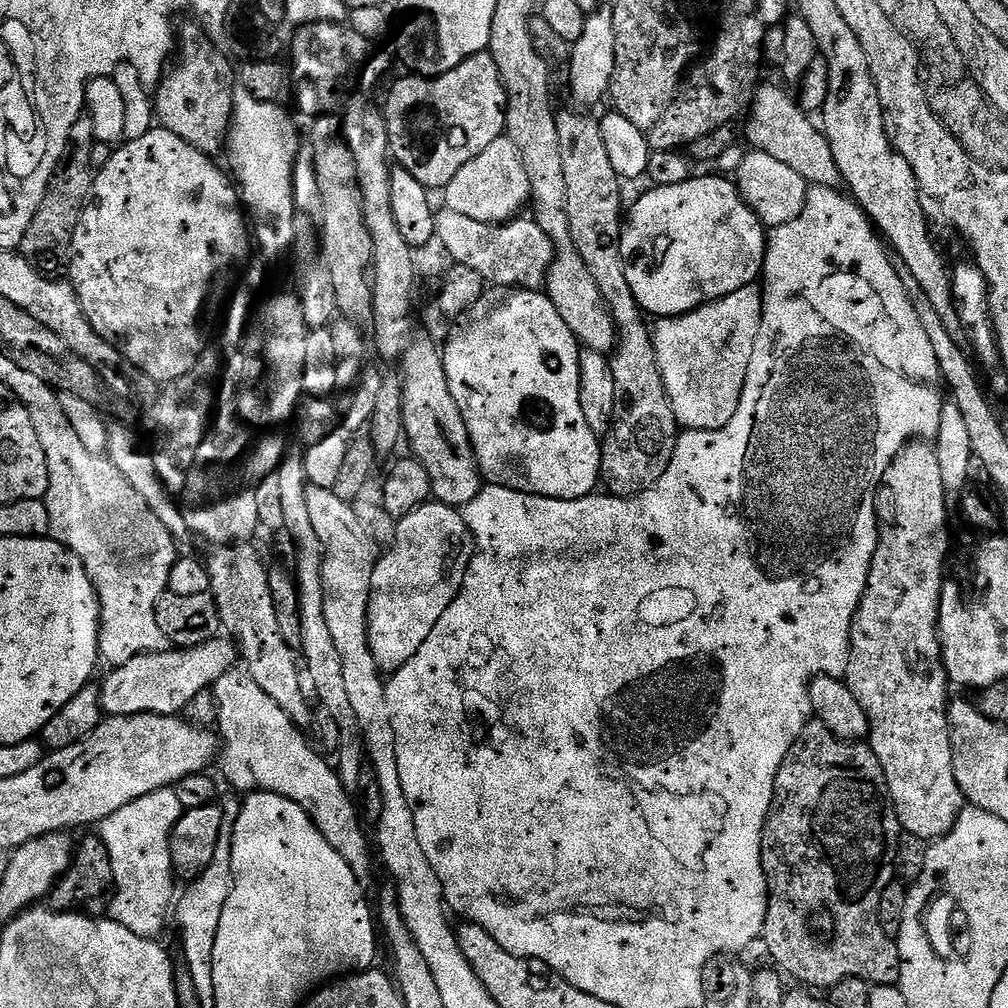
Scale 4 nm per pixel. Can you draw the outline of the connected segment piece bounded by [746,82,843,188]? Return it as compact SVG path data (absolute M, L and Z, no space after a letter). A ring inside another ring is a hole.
M763 83L756 89L750 110L752 116L746 126L746 138L751 149L770 154L790 170L797 171L811 185L821 188L837 188L842 183L841 171L834 158L833 148L823 131L804 113L799 103L774 84Z

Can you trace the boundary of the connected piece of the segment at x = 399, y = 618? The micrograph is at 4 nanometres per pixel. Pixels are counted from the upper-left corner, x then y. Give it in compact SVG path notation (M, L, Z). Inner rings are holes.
M421 504L410 514L399 517L396 545L381 555L374 566L368 603L368 641L374 662L381 673L391 674L406 666L438 618L446 614L450 602L459 594L468 564L472 560L474 541L464 521L463 511L445 504Z

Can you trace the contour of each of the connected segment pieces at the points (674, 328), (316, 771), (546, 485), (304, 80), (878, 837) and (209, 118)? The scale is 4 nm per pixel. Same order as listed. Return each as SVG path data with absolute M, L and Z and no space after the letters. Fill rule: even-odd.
M748 284L734 294L726 294L720 300L712 300L685 316L666 316L657 319L652 332L652 342L656 350L656 361L662 374L668 401L676 415L681 429L694 432L717 432L725 428L734 418L740 405L750 358L754 358L754 338L762 326L764 293L756 284Z
M233 670L218 678L214 691L216 703L220 705L216 724L222 741L218 768L220 764L229 786L243 794L257 790L278 794L302 806L322 838L326 838L326 842L346 858L357 874L370 871L372 860L374 864L370 840L360 830L362 820L349 789L340 781L335 767L329 761L327 764L323 760L325 757L304 741L305 733L288 717L286 710L282 710L278 702L274 702L274 698L270 698L270 694L266 694L266 690L262 690L262 686L258 686L258 682L254 682L254 678L244 670Z
M512 290L501 296L504 297L489 312L484 312L477 320L462 325L449 338L448 345L443 345L442 348L446 382L450 382L450 394L454 394L454 402L458 402L458 410L462 410L462 418L466 422L466 430L472 439L472 449L476 452L476 461L480 464L480 471L491 483L535 496L559 500L580 500L584 496L593 495L602 480L600 475L602 444L594 434L594 430L590 430L590 425L586 422L586 414L582 414L582 402L580 401L581 345L570 330L570 326L562 322L562 314L554 310L554 302L550 302L550 298L543 291Z
M347 23L306 24L295 29L296 37L292 40L292 64L290 63L290 88L296 91L296 104L308 115L308 118L339 113L339 108L351 96L360 96L368 92L388 72L388 56L379 52L377 45L371 40L362 38Z
M819 722L809 723L804 735L789 750L788 757L782 762L782 766L778 770L774 794L772 795L772 808L768 811L768 821L764 827L764 837L762 838L762 858L764 859L764 870L768 874L768 909L766 910L762 944L768 947L768 952L772 955L773 961L771 960L771 963L785 977L793 976L794 979L804 983L801 985L812 990L817 990L816 988L831 990L843 979L851 976L867 980L872 986L878 984L899 985L900 946L893 937L886 934L886 930L882 926L880 903L882 902L882 890L886 890L886 886L893 883L898 872L896 851L900 845L901 835L900 819L896 813L896 807L892 805L892 796L888 793L888 780L884 777L882 766L876 755L873 754L871 747L864 742L840 740L823 724ZM820 911L828 912L829 918L832 919L832 937L825 944L816 937L815 930L808 925L812 920L812 915Z
M191 22L178 32L178 51L174 56L174 63L165 71L158 87L154 92L154 116L159 127L178 134L190 146L209 157L215 157L215 152L225 147L228 138L228 129L232 127L232 107L238 88L238 76L232 72L232 64L216 49L217 41L209 36L199 23Z

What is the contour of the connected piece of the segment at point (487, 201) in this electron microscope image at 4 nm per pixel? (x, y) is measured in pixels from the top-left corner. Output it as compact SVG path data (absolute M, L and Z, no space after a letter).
M502 135L478 158L466 162L454 178L442 190L443 203L450 210L458 210L458 214L466 214L466 218L474 218L474 222L487 224L507 224L508 221L517 219L520 212L532 199L530 178L526 174L526 166L522 166L522 158L518 146L509 140L507 135Z

